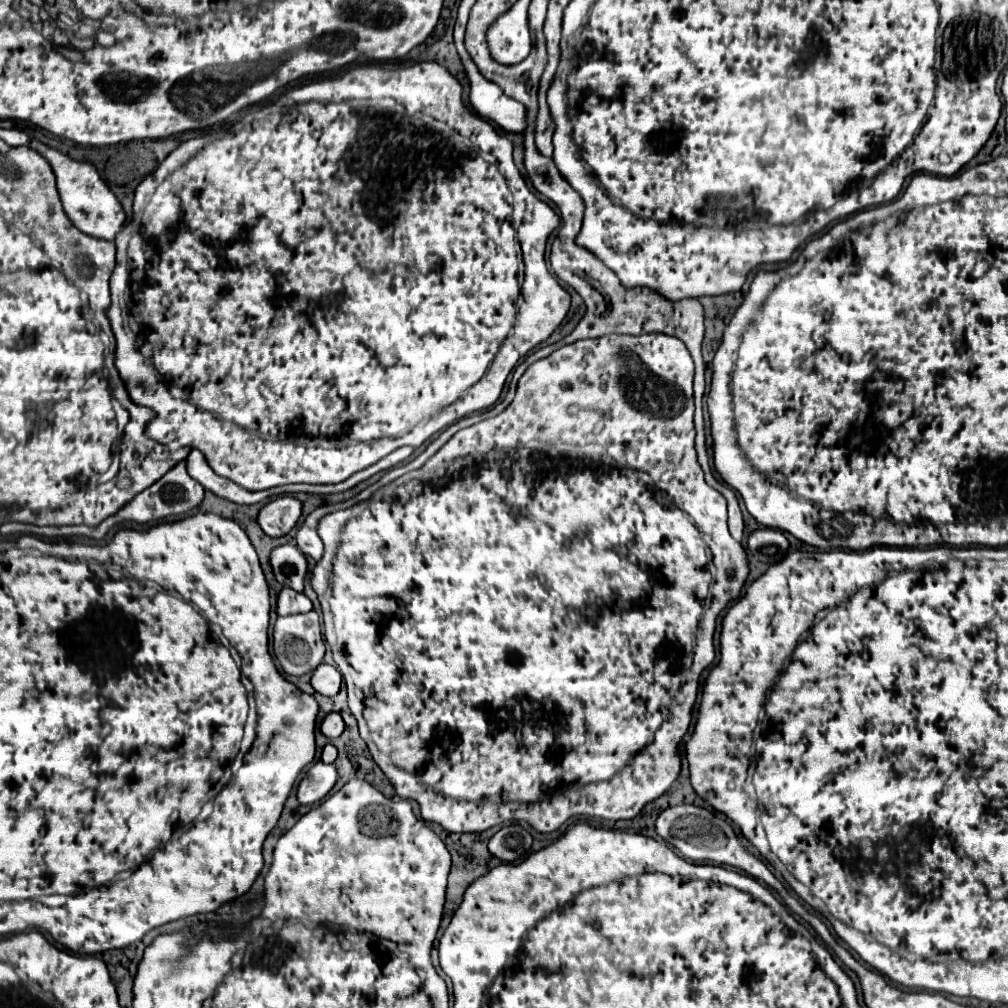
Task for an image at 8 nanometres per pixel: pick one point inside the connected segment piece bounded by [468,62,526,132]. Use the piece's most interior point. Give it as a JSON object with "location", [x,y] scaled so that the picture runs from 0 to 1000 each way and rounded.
{"location":[484,99]}

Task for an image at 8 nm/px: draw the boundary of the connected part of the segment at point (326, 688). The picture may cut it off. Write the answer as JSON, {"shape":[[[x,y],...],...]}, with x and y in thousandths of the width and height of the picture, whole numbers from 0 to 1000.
{"shape":[[[317,659],[312,669],[310,669],[310,683],[319,688],[319,690],[333,690],[339,681],[339,669],[327,661],[327,659]]]}

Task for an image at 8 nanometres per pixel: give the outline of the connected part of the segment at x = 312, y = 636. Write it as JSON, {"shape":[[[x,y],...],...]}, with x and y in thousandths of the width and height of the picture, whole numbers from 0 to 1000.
{"shape":[[[310,605],[306,609],[292,609],[284,613],[276,613],[272,619],[272,649],[284,669],[300,671],[310,667],[321,653],[323,641],[317,629],[317,613]]]}

